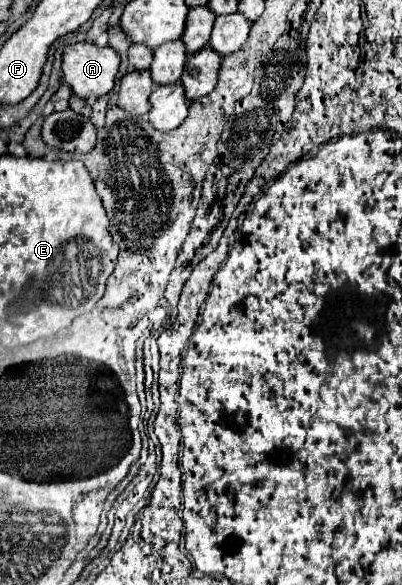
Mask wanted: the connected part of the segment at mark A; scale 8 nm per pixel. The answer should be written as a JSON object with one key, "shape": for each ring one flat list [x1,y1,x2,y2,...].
{"shape":[[75,42,63,50,63,80,79,98,99,98,115,86,121,58,111,48]]}

